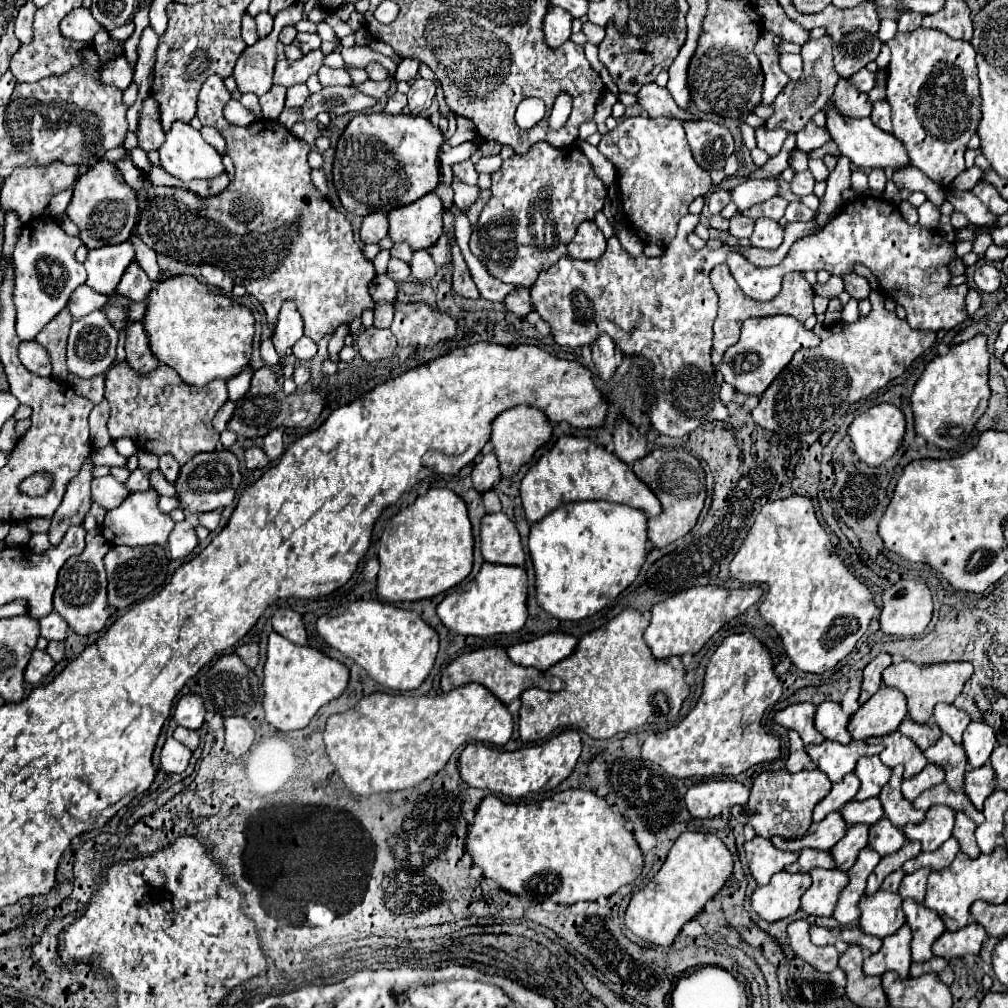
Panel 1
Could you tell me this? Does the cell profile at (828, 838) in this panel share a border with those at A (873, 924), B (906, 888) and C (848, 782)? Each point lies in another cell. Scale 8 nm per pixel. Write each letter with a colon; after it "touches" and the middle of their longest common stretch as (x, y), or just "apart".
A: apart
B: apart
C: touches (826, 815)

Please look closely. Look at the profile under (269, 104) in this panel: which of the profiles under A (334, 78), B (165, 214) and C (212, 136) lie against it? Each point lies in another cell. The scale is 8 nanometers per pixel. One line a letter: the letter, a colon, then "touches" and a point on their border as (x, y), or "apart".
A: apart
B: touches (269, 119)
C: apart

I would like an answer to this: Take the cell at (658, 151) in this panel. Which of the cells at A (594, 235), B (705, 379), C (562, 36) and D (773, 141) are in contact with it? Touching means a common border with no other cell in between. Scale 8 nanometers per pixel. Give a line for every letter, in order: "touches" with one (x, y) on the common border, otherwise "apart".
A: apart
B: touches (677, 229)
C: apart
D: apart

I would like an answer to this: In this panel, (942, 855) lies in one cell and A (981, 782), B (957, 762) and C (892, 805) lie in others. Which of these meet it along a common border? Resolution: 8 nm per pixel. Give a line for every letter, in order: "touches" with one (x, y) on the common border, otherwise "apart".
A: apart
B: apart
C: apart

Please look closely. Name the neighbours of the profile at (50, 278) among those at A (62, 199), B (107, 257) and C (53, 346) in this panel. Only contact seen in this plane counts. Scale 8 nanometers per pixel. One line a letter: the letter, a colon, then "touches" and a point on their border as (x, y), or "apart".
A: touches (53, 217)
B: touches (85, 272)
C: touches (49, 321)

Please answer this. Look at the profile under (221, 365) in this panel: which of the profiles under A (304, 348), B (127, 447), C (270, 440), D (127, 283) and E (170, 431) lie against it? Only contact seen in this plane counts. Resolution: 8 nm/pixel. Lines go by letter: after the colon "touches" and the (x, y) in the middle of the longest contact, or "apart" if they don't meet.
A: apart
B: apart
C: apart
D: touches (150, 290)
E: touches (189, 383)

